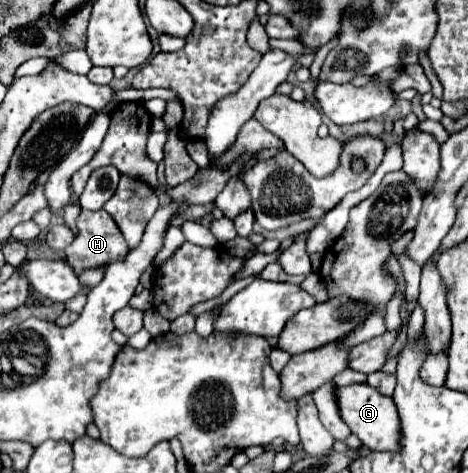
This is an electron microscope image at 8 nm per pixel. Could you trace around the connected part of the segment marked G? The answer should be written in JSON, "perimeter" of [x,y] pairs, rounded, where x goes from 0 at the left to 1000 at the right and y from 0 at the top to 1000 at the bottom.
{"perimeter":[[[759,810],[741,818],[720,818],[720,844],[733,890],[746,907],[771,928],[771,937],[793,953],[853,953],[857,949],[857,894],[853,873],[835,839],[806,831],[806,822],[788,818],[784,810]]]}

